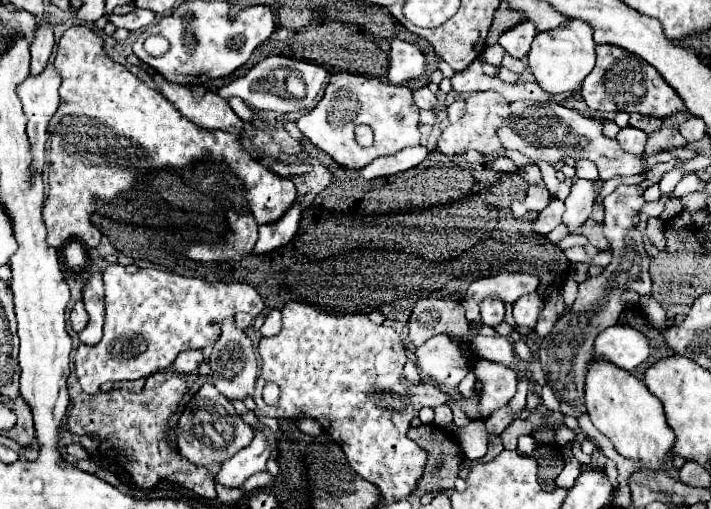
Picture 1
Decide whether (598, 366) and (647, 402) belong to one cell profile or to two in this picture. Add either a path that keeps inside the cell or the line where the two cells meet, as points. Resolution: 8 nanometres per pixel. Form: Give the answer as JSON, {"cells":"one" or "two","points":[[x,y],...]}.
{"cells":"one","points":[[617,396]]}

